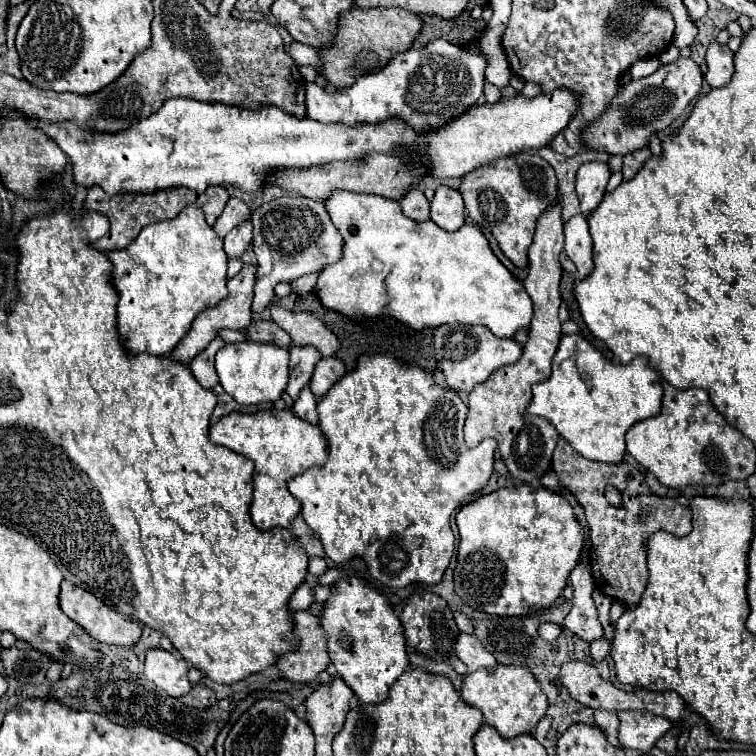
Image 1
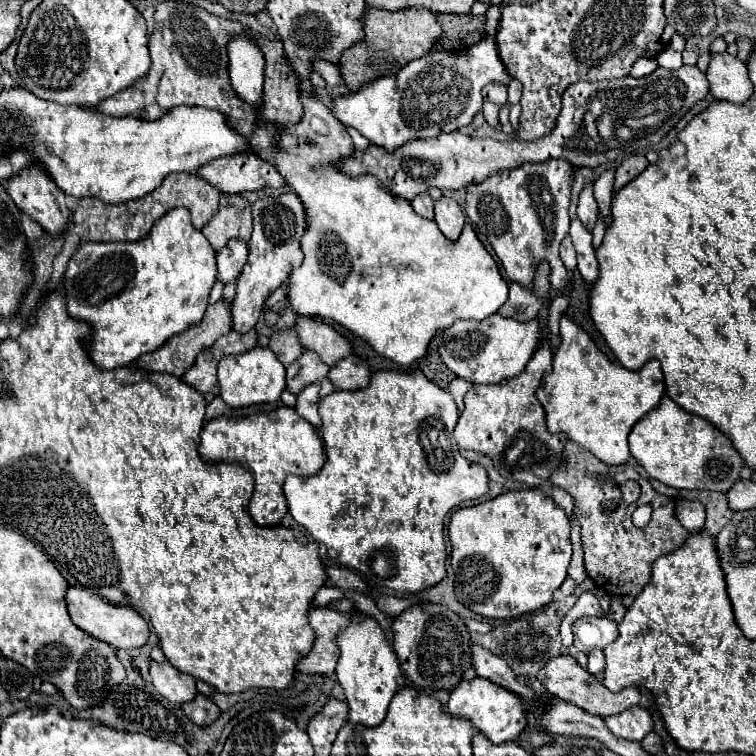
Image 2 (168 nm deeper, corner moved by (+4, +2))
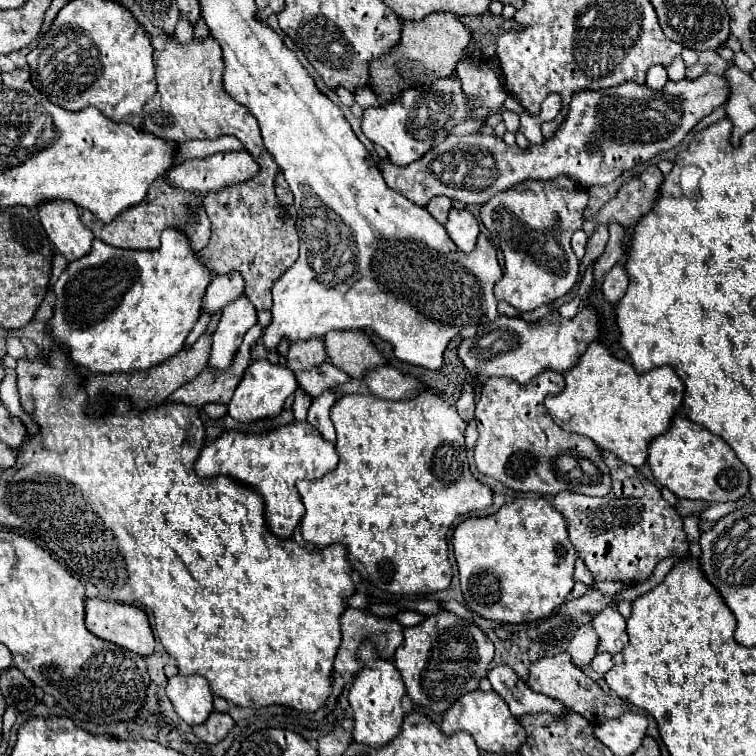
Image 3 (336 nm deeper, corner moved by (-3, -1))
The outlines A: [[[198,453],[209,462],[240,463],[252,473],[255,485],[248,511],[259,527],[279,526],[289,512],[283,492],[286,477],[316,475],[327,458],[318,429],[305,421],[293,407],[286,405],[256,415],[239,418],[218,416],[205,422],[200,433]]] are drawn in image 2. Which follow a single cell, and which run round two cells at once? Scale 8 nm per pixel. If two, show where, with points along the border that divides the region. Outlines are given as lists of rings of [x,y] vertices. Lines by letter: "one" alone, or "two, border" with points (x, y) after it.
A: one

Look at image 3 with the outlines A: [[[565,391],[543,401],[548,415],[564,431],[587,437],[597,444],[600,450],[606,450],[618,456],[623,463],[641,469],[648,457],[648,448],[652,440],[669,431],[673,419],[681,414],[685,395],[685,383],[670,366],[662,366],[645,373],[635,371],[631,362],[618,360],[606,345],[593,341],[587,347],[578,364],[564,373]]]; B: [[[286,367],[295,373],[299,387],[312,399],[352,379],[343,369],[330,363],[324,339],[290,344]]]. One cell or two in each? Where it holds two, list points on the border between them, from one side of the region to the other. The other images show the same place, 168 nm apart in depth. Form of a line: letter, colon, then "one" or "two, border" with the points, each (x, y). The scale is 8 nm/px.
A: one
B: two, border (329, 361), (310, 369), (294, 372)

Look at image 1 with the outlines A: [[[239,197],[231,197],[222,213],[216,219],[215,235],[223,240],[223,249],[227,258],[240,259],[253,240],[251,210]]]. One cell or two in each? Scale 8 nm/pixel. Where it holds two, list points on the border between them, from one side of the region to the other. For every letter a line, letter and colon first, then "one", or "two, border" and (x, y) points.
A: two, border (250, 220), (241, 222), (222, 239)

